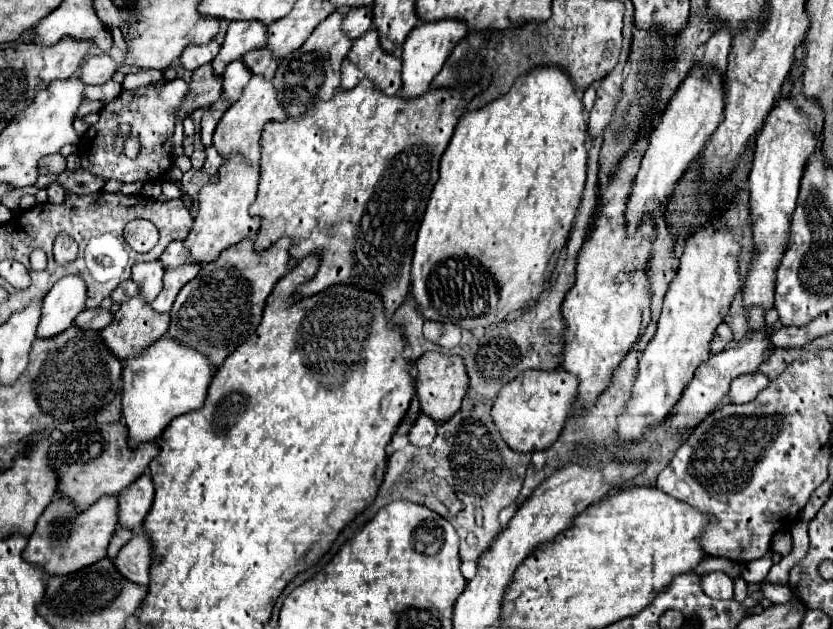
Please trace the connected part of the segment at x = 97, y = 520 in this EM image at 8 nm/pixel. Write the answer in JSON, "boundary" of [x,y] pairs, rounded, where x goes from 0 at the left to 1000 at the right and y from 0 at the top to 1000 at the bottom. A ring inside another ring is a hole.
{"boundary":[[[71,789],[54,808],[49,824],[44,827],[44,839],[35,852],[35,865],[28,884],[32,893],[52,900],[56,913],[90,909],[128,884],[128,868],[140,836],[143,836],[140,789],[124,789],[112,804],[107,804],[95,817],[92,817],[92,801],[85,792]]]}

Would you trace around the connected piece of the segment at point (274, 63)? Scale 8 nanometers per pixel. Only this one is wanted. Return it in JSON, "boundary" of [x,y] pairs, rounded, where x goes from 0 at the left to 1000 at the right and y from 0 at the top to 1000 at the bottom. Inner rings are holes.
{"boundary":[[[316,73],[311,79],[297,83],[294,102],[299,105],[299,111],[304,118],[316,118],[316,121],[321,121],[325,127],[330,121],[330,114],[333,114],[333,105],[335,105],[335,92],[328,92],[328,89],[330,86],[321,83],[321,73]]]}

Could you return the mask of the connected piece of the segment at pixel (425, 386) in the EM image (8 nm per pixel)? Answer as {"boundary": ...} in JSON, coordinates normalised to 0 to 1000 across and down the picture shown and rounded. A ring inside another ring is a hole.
{"boundary":[[[510,560],[498,576],[498,610],[501,610],[501,630],[505,636],[505,655],[517,661],[522,671],[539,668],[553,649],[553,636],[563,617],[563,598],[558,588],[558,576],[553,566]]]}

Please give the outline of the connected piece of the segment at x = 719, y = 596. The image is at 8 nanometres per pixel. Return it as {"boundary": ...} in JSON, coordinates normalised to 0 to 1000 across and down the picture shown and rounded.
{"boundary":[[[854,909],[842,916],[842,928],[849,948],[858,954],[878,954],[880,951],[880,922],[870,909]]]}

